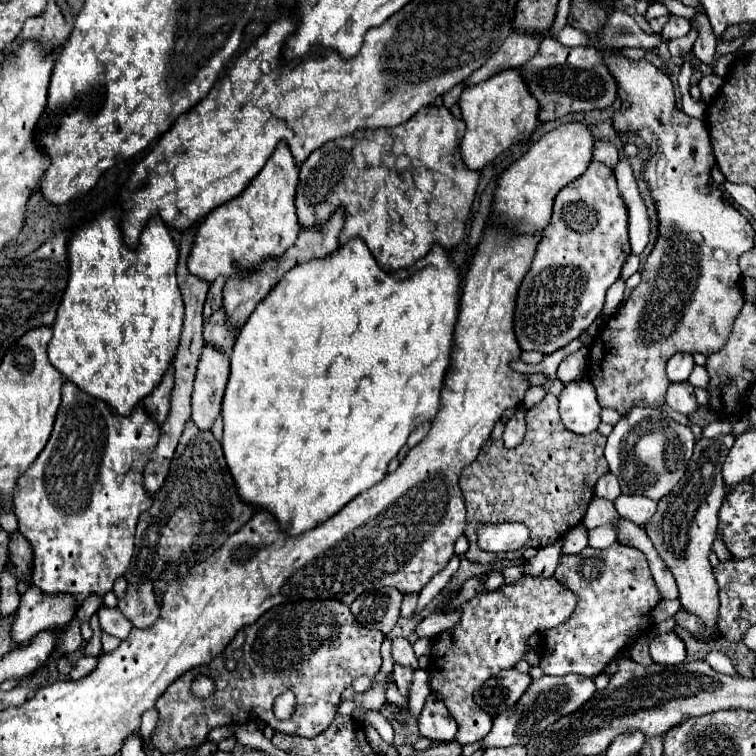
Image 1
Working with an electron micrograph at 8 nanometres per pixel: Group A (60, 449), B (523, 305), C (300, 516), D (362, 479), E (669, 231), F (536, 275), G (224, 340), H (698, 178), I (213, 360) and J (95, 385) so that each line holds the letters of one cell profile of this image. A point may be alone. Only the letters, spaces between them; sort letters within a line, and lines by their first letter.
A
B F
C D
E H
G
I
J

